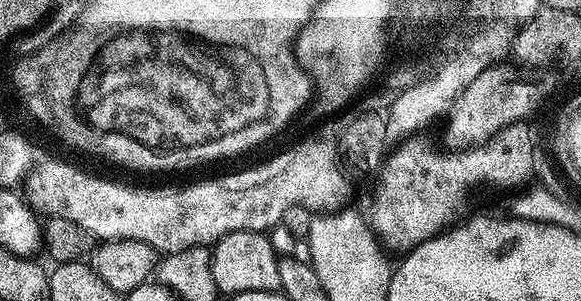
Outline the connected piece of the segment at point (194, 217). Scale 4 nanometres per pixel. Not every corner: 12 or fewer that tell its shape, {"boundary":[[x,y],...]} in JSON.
{"boundary":[[335,142],[183,189],[40,161],[35,213],[162,255],[346,201]]}

